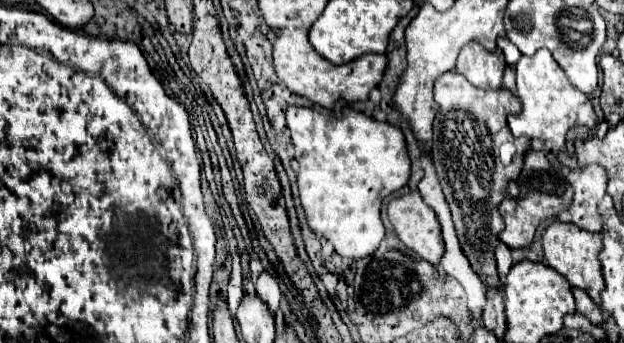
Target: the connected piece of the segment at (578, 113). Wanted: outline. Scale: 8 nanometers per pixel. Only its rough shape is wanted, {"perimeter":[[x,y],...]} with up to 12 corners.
{"perimeter":[[547,48],[521,60],[513,136],[565,150],[573,126],[593,128],[588,96]]}

